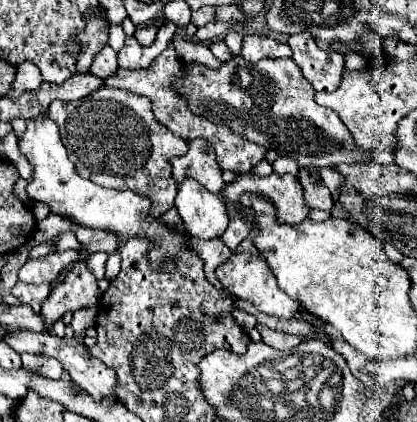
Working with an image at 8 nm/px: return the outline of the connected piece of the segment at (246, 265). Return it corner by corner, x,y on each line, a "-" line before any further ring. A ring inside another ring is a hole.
250,251
244,253
232,253
232,257
228,261
224,261
222,265
216,267
216,277
220,281
220,285
232,293
238,299
250,301
258,311
274,315
278,319
300,319
300,301
290,299
276,283
276,277
272,275
270,267
266,265
266,261
262,257
252,255

